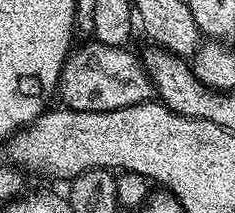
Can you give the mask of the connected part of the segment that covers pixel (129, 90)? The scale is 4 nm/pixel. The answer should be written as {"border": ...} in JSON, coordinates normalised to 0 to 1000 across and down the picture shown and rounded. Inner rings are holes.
{"border":[[[383,188],[379,211],[332,207],[277,282],[260,338],[251,474],[281,512],[319,521],[506,521],[506,502],[557,502],[655,451],[660,404],[634,376],[604,272],[545,249],[511,211],[447,211]]]}

